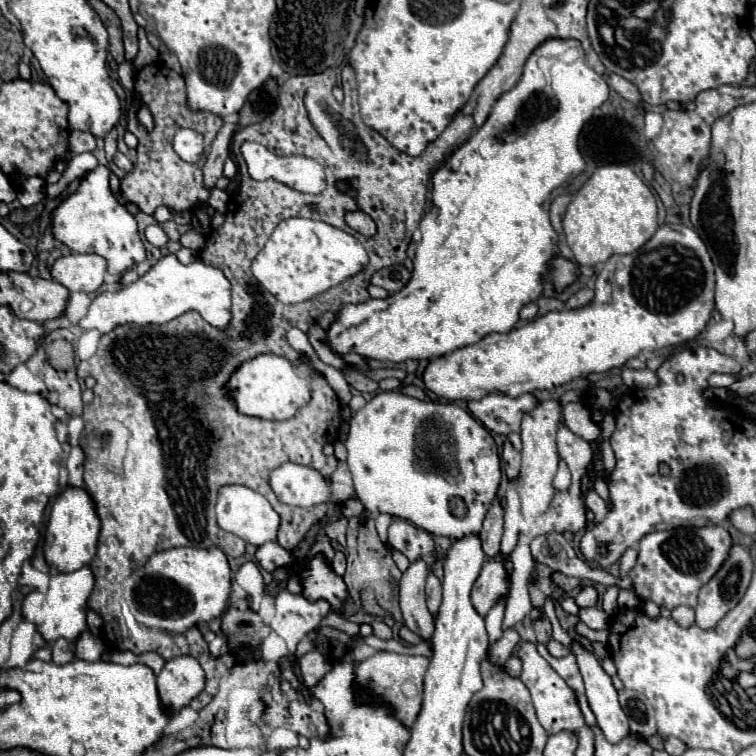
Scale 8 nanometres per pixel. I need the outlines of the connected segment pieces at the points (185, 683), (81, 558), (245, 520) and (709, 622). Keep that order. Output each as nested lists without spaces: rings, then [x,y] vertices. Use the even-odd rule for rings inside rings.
[[[194,657],[168,659],[158,675],[158,693],[170,713],[178,713],[204,689],[204,671]]]
[[[66,487],[52,505],[50,521],[44,535],[46,539],[44,553],[46,553],[48,565],[58,569],[60,573],[70,573],[88,565],[96,555],[98,535],[100,535],[100,519],[96,517],[96,505],[90,493],[84,487],[80,489]]]
[[[226,485],[218,493],[218,503],[216,503],[216,515],[218,515],[218,525],[224,531],[230,531],[244,539],[250,545],[264,545],[268,541],[276,541],[278,529],[280,529],[280,515],[272,509],[272,505],[258,495],[256,491],[242,487],[242,485]]]
[[[734,543],[730,553],[728,553],[728,559],[724,561],[724,565],[700,589],[698,605],[696,605],[696,625],[702,627],[702,629],[712,629],[730,609],[734,609],[738,605],[738,601],[742,599],[742,595],[746,593],[746,589],[750,585],[750,577],[752,577],[752,555],[748,553],[748,549]]]

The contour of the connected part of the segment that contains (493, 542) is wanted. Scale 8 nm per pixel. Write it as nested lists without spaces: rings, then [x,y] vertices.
[[[496,497],[488,509],[488,515],[484,519],[484,527],[480,531],[482,549],[486,557],[496,557],[500,551],[500,539],[502,539],[502,525],[504,525],[504,507],[500,499]]]

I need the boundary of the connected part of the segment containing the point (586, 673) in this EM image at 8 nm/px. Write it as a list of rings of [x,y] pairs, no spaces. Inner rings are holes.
[[[572,643],[572,651],[578,659],[586,683],[588,705],[596,715],[600,731],[610,743],[620,743],[630,733],[630,727],[628,717],[618,703],[618,693],[612,685],[612,679],[604,673],[600,661],[590,651],[580,647],[580,643]]]

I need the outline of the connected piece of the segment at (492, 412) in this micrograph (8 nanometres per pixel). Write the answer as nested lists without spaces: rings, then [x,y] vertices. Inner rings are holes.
[[[488,393],[478,401],[468,401],[470,413],[482,421],[492,433],[508,435],[520,431],[520,421],[524,413],[532,411],[538,405],[538,399],[532,393],[520,397],[508,397],[504,393]]]

